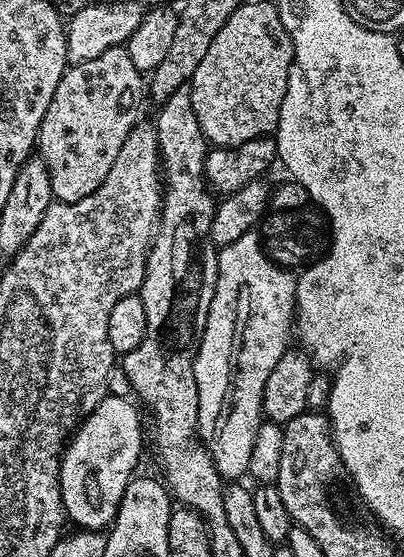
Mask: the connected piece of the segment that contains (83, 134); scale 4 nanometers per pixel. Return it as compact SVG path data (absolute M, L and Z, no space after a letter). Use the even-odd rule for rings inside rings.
M125 46L108 49L100 53L100 57L92 57L92 61L67 66L60 85L56 85L56 93L52 93L48 113L44 113L36 144L37 152L48 169L57 202L75 203L80 201L80 197L88 197L88 193L96 193L96 189L104 185L108 173L112 173L112 165L116 165L116 157L120 157L120 145L124 145L128 133L132 133L140 121L138 110L142 107L142 98L147 98L147 95L148 83L144 72L132 65L132 57Z

